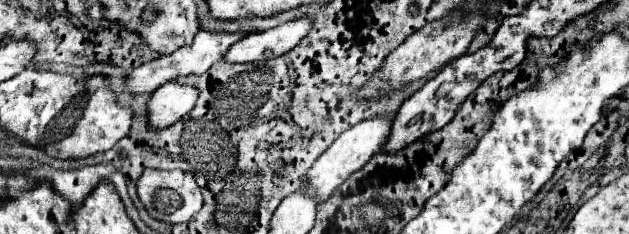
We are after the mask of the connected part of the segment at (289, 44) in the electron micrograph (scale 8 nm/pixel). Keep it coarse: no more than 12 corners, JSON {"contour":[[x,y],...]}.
{"contour":[[298,17],[250,33],[224,55],[266,61],[294,49],[312,29]]}

